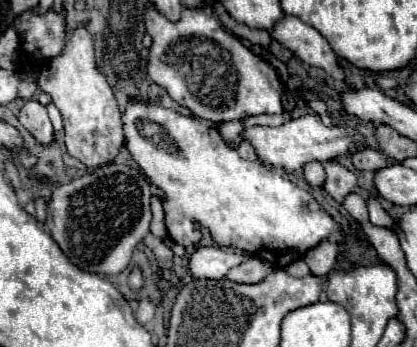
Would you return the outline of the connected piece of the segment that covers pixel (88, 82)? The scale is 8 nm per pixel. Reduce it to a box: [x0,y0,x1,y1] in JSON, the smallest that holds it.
[37,28,123,168]

